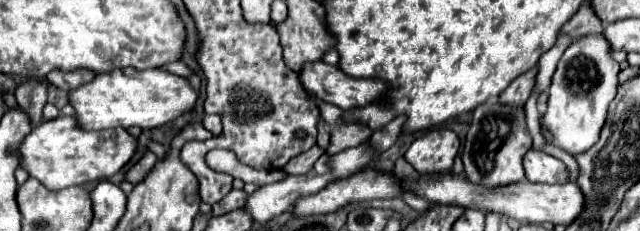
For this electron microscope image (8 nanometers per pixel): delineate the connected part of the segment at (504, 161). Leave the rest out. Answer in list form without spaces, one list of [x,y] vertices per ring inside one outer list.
[[[500,103],[480,105],[474,109],[474,117],[464,141],[464,173],[468,175],[470,183],[480,183],[482,187],[504,187],[508,183],[520,183],[526,179],[522,157],[530,147],[532,139],[526,135],[524,111]]]

